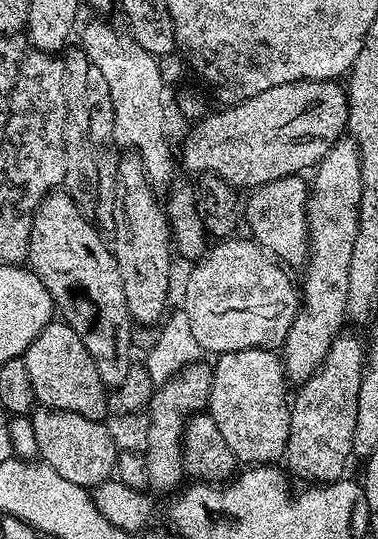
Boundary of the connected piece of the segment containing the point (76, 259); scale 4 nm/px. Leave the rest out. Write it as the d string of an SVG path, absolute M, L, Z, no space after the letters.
M55 190L42 199L32 218L28 264L53 298L61 323L80 334L80 342L92 354L92 362L96 362L107 389L117 390L132 367L132 321L124 298L124 282L120 282L120 266L116 266L111 245L102 241L103 233L88 216L86 221L86 216L64 190Z

